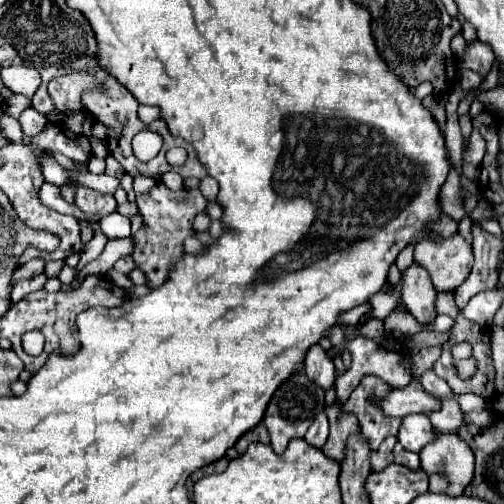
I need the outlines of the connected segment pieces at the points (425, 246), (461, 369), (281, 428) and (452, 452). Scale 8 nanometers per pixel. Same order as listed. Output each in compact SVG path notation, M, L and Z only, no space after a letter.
M461 234L437 242L423 240L415 246L415 264L429 272L437 292L453 292L471 272L473 250Z
M455 360L455 370L461 380L467 380L477 372L477 364L467 364L467 360Z
M297 372L293 374L289 380L285 380L285 384L279 386L279 390L273 394L269 406L267 406L267 416L263 418L263 424L267 426L269 438L271 438L271 448L275 454L283 454L289 440L293 438L303 438L303 434L307 432L307 428L311 426L311 420L323 412L323 390L317 384L311 384L311 380L307 380L305 372Z
M435 430L435 440L419 452L421 458L421 468L429 474L429 492L443 492L449 496L461 496L465 486L471 482L473 476L473 450L459 438L457 432L439 432Z

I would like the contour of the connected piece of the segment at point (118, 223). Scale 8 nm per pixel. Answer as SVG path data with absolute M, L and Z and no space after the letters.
M109 214L105 216L101 222L101 232L109 238L109 240L117 240L117 238L129 238L131 236L131 224L129 218L121 216L121 214Z

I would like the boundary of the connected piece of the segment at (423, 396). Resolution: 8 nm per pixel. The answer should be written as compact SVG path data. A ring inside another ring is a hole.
M413 380L407 388L403 390L391 390L387 396L383 398L377 398L377 396L371 396L369 398L373 404L379 406L379 410L389 416L389 418L403 418L407 414L415 414L415 412L421 412L421 414L429 414L429 412L435 412L435 410L441 410L441 402L433 396L429 396L423 386Z

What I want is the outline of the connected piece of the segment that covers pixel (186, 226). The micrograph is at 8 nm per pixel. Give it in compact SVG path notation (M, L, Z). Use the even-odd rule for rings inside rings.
M153 186L149 192L145 194L139 194L137 196L137 210L139 214L143 214L143 232L145 236L149 238L145 244L141 242L133 242L133 260L135 260L135 266L147 276L147 288L159 288L165 280L167 280L167 272L169 272L169 266L171 262L175 262L177 258L183 256L183 240L187 236L193 236L193 230L191 230L191 224L193 224L193 218L195 214L203 212L205 210L205 198L189 198L189 210L191 212L183 212L181 206L183 206L183 198L173 198L171 196L171 190L167 186Z

